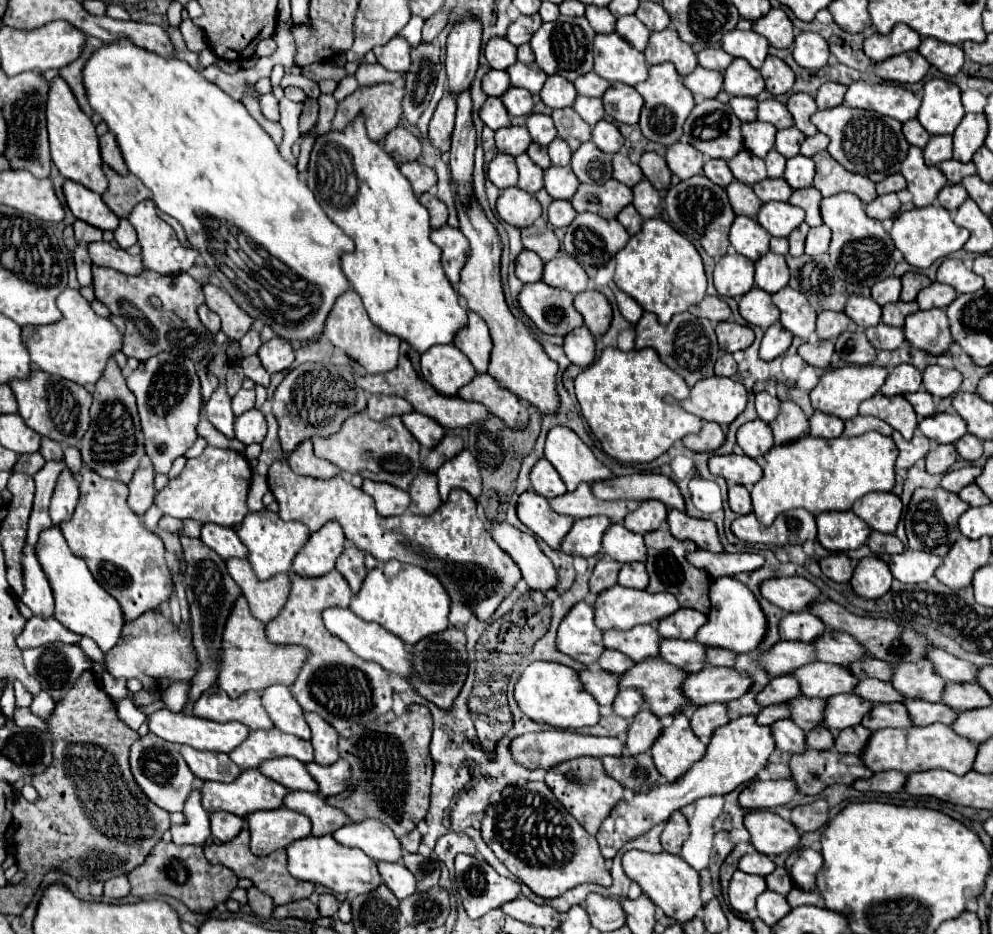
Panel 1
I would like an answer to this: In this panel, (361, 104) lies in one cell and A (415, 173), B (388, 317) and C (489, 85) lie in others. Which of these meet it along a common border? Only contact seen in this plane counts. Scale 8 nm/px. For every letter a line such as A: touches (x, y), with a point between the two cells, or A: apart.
A: apart
B: touches (364, 125)
C: apart

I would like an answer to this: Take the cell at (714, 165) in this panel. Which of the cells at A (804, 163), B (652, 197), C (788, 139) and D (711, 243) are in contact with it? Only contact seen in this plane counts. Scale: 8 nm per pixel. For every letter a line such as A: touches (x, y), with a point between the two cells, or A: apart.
A: apart
B: apart
C: apart
D: touches (713, 181)

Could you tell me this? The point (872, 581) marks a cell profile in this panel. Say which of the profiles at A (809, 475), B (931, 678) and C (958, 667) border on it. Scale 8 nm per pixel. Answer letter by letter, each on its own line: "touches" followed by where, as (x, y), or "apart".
A: apart
B: apart
C: apart

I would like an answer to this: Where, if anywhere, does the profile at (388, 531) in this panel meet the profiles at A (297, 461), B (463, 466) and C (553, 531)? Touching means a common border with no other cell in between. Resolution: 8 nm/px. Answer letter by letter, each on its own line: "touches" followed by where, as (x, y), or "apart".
A: touches (309, 475)
B: touches (461, 488)
C: apart

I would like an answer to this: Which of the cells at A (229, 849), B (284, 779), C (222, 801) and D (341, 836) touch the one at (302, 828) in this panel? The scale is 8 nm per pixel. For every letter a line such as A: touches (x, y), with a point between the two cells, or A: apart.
A: touches (258, 854)
B: apart
C: touches (262, 809)
D: apart

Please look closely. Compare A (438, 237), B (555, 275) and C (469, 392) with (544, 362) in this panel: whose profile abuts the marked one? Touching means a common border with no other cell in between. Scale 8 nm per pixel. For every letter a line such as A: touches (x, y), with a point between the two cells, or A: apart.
A: touches (465, 255)
B: apart
C: touches (506, 388)

